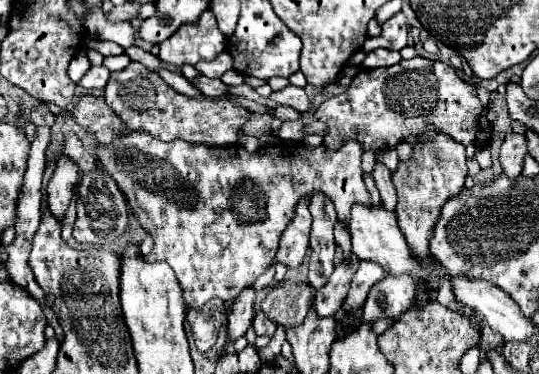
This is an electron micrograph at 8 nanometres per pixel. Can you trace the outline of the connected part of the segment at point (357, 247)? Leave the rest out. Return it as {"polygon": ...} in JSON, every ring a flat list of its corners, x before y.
{"polygon":[[354,204,352,216,350,216,350,236,352,236,352,252,360,260,378,262,378,264,382,264,388,270,388,274,394,274,394,276,400,276,400,274,416,276,416,278,424,280,430,290,438,290,438,268,436,268,436,260,432,262,430,268,422,268,420,266,420,262,408,250,406,238,404,238,404,234,398,228,398,220,396,220,394,212,386,210,384,206]]}

